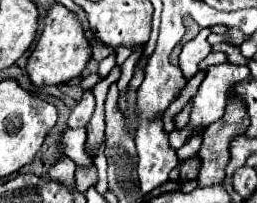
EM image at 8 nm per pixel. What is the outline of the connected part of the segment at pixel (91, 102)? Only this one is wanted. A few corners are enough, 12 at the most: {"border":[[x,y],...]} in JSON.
{"border":[[85,91],[69,117],[69,127],[87,127],[95,95]]}

